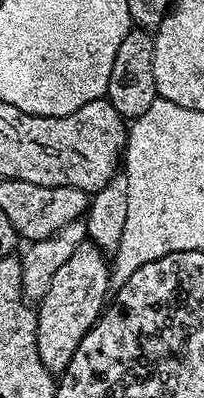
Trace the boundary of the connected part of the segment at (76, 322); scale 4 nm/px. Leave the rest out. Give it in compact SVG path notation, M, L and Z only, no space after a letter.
M86 242L67 258L67 263L51 278L51 286L47 286L47 294L36 305L37 314L37 349L43 366L54 374L65 371L71 362L79 342L93 328L95 321L101 317L107 307L107 297L110 295L109 276L110 261L106 253L96 244Z

